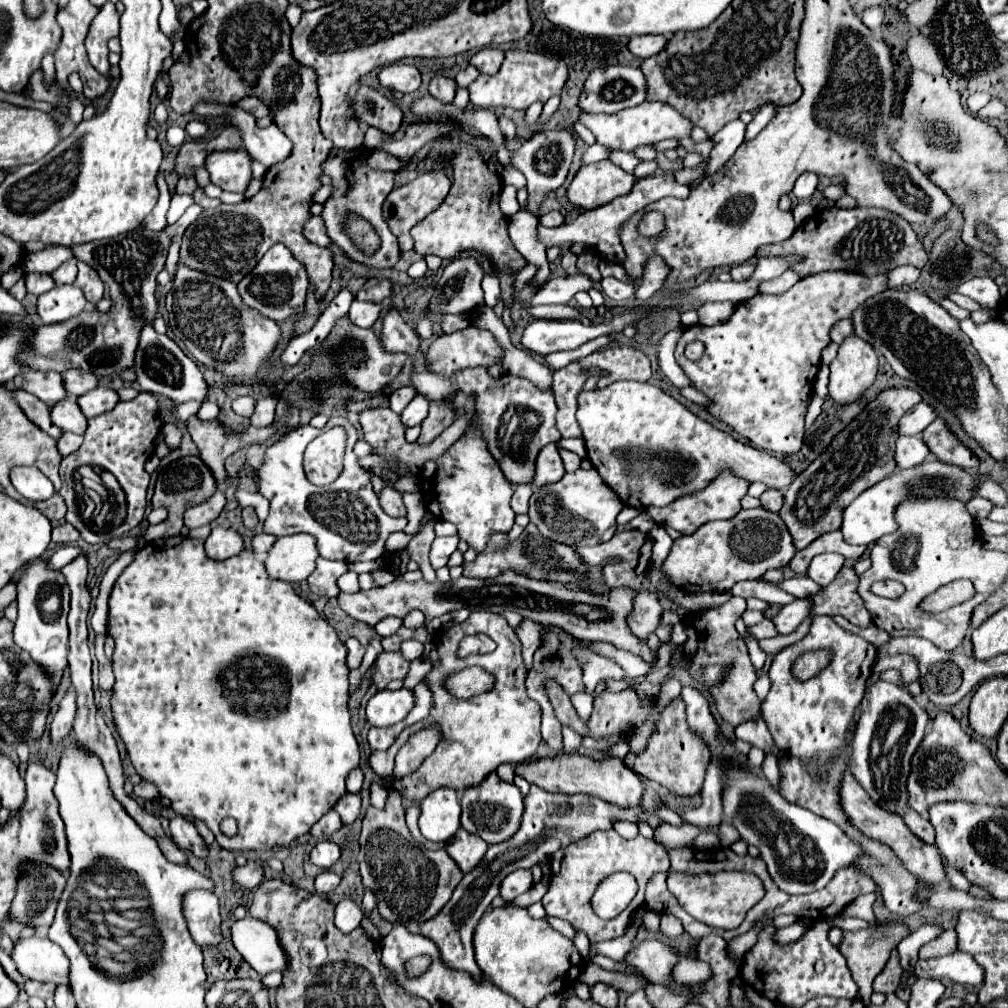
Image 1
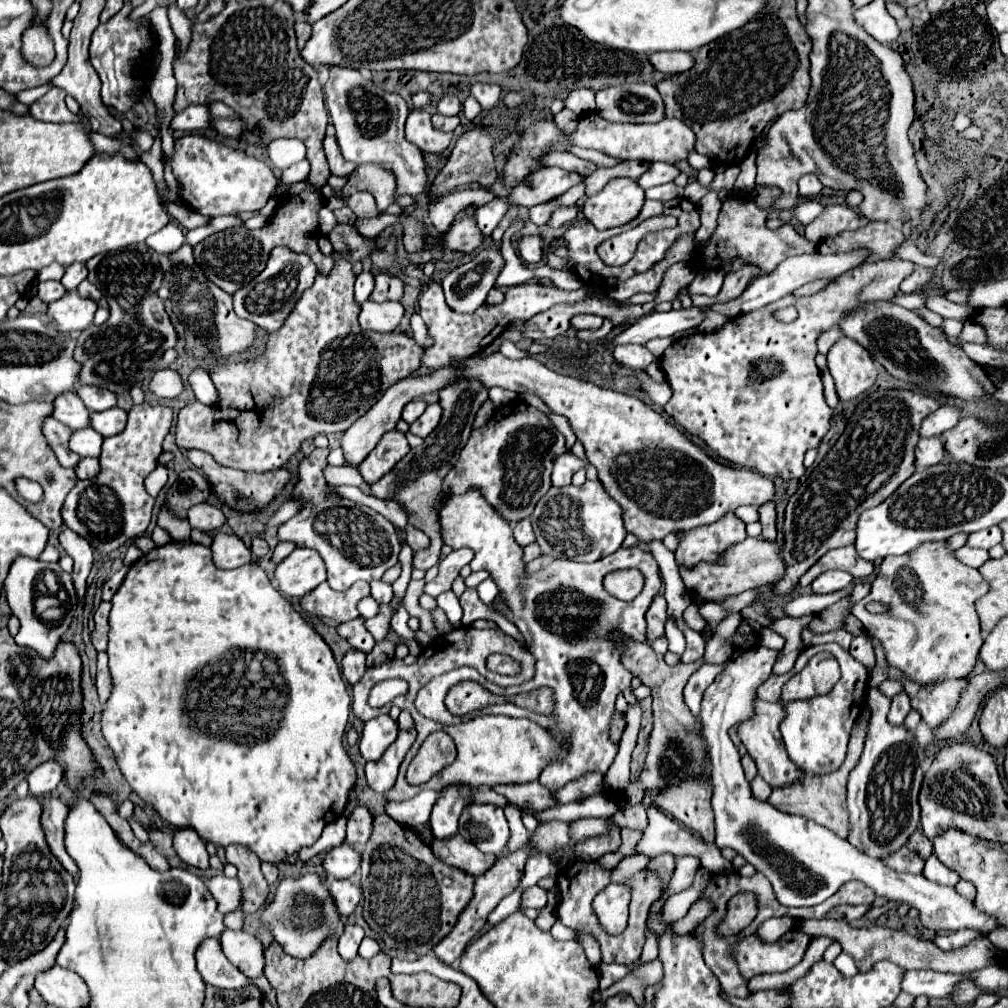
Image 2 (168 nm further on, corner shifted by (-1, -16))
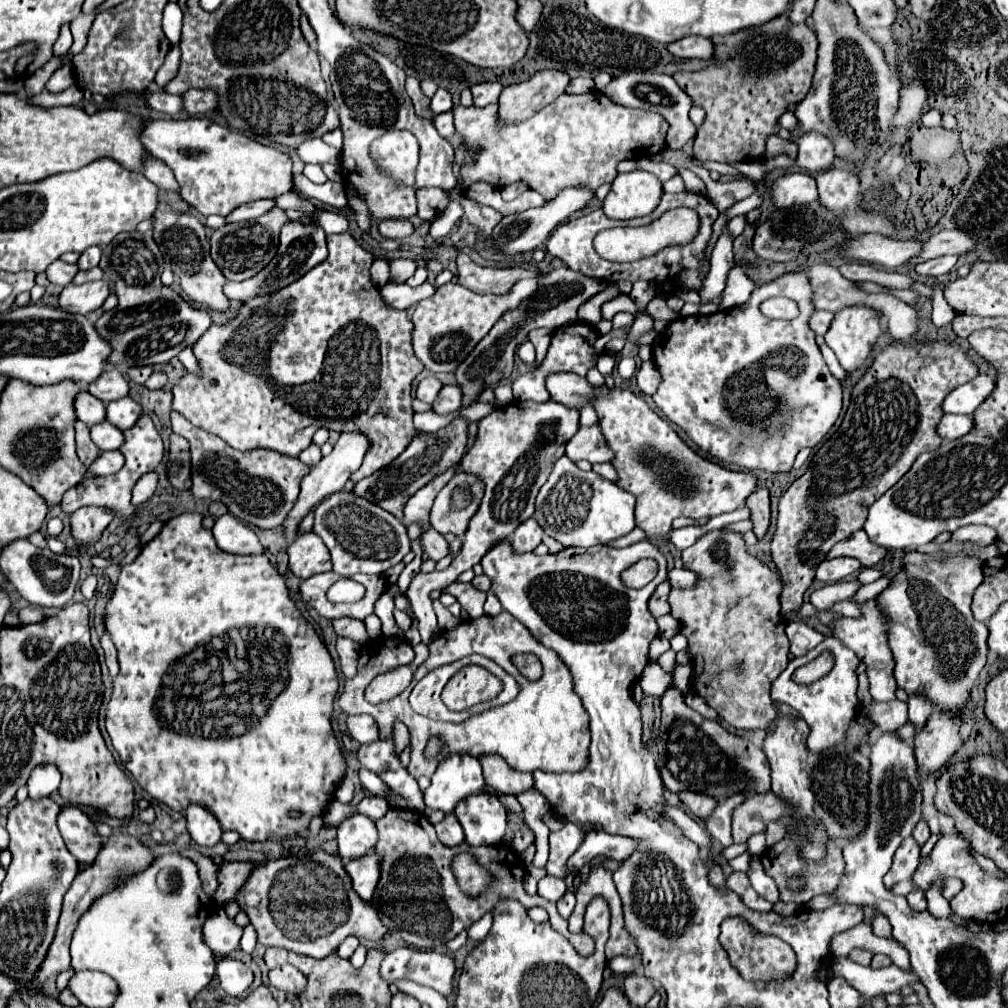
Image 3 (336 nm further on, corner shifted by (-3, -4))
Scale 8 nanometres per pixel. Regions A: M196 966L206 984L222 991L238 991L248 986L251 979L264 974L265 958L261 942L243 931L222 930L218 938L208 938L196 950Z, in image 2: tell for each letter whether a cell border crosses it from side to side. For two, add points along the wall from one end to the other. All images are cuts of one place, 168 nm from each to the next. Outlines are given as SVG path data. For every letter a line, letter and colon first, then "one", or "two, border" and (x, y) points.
A: two, border (218, 938), (217, 941), (220, 944), (220, 949), (228, 961), (250, 979)

